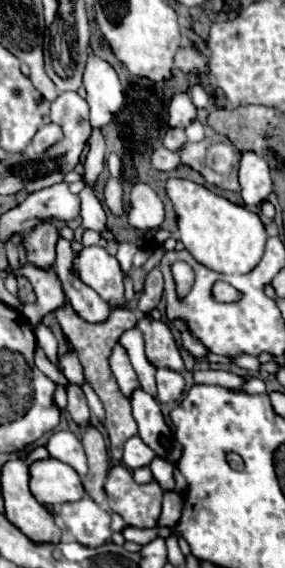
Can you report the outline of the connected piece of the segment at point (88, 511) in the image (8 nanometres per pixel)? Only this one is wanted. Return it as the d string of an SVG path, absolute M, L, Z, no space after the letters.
M89 495L75 503L63 503L59 515L67 531L85 547L99 547L111 539L111 515Z

